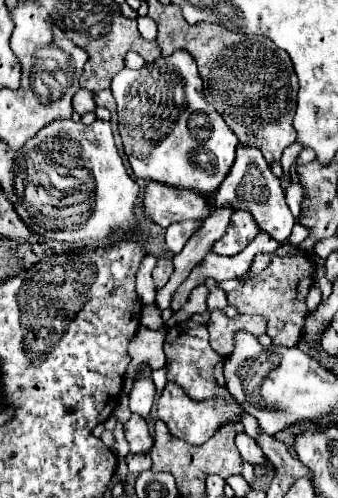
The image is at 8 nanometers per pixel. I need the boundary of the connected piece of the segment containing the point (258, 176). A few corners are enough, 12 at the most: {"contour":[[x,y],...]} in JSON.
{"contour":[[240,143],[216,207],[244,203],[284,241],[294,217],[262,153]]}

